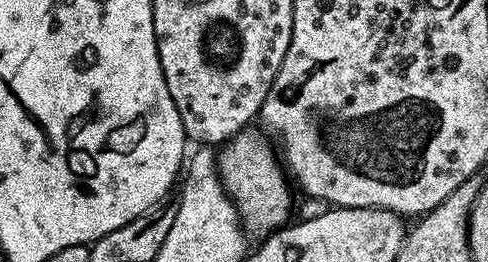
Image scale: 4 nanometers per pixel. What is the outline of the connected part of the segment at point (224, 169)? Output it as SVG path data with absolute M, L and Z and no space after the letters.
M252 131L237 133L219 149L216 171L220 174L222 186L228 191L228 197L232 199L232 205L236 207L236 213L240 215L245 233L249 237L265 238L289 223L288 215L294 212L294 188L285 169L278 163L277 153L276 156L272 153L273 145L264 144L265 137L259 131Z

